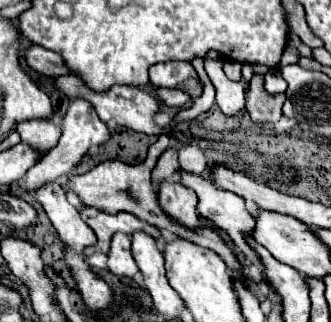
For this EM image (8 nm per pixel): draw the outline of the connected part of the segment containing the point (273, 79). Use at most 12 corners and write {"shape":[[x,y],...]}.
{"shape":[[278,71],[266,73],[266,91],[284,93],[286,81]]}

